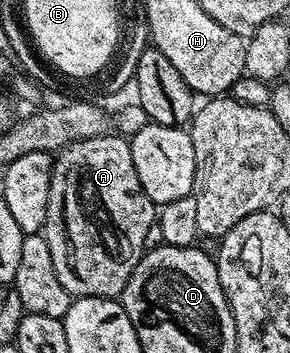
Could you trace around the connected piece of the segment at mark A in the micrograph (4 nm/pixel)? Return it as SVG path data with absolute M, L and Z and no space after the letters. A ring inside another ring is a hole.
M105 134L74 142L60 149L52 165L46 222L49 227L48 245L57 260L58 279L73 298L119 297L126 282L130 282L130 274L134 274L138 262L144 257L146 233L149 232L150 226L156 223L158 215L157 205L153 204L146 190L142 190L142 182L138 182L138 170L134 170L131 143L120 134L113 135Z

